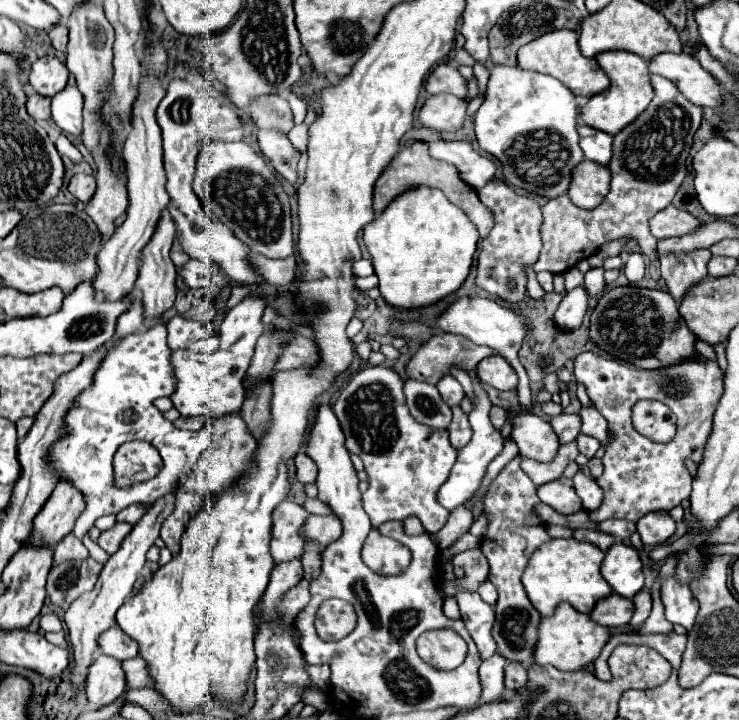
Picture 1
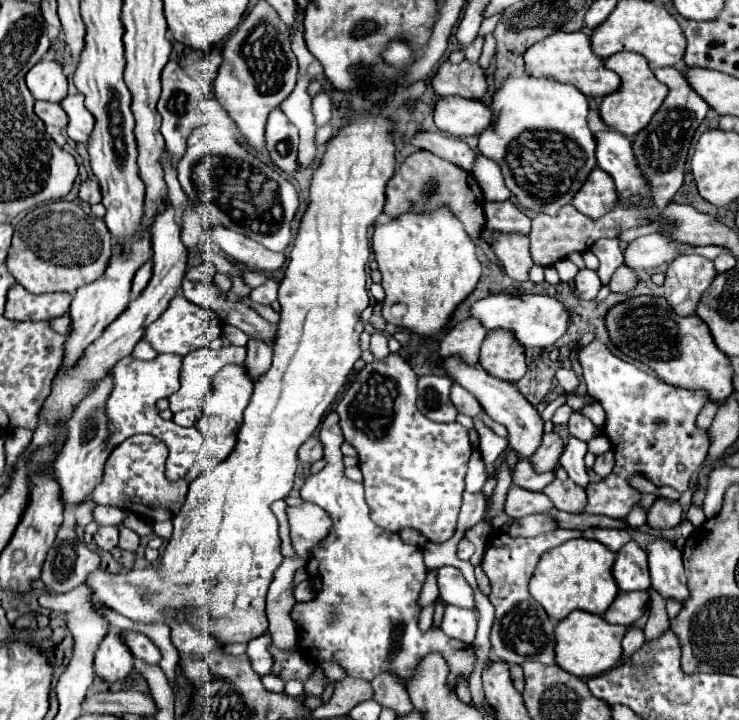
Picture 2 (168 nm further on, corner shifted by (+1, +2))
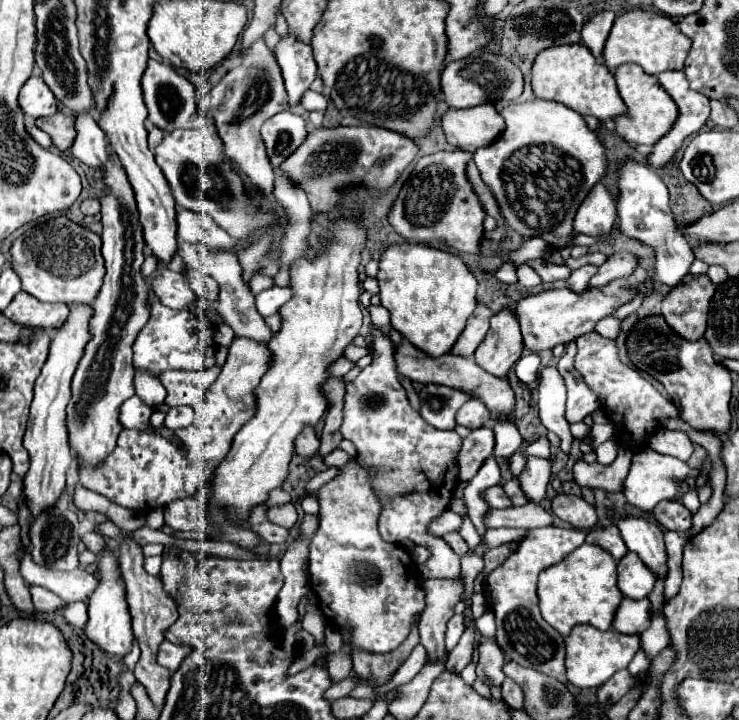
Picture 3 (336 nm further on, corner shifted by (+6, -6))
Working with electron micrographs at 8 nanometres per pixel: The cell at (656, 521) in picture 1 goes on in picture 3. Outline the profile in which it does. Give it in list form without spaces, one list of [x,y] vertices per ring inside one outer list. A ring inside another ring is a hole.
[[[677,500],[669,502],[659,502],[653,508],[653,514],[657,522],[665,530],[675,530],[675,532],[687,532],[691,528],[691,512]]]

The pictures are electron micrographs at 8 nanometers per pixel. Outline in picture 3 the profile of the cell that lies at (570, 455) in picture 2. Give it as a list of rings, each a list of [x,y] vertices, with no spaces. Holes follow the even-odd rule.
[[[555,368],[539,372],[539,418],[541,424],[561,438],[561,450],[569,454],[573,436],[565,422],[565,382]]]

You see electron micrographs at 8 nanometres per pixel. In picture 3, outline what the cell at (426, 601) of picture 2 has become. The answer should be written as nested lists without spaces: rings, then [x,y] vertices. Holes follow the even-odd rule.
[[[413,624],[409,638],[395,652],[371,654],[371,652],[365,652],[361,648],[353,648],[351,650],[353,670],[357,676],[361,676],[365,680],[375,680],[381,686],[387,680],[391,680],[393,672],[403,664],[403,660],[407,660],[407,656],[411,654],[411,650],[417,644],[419,644],[419,634],[417,634],[417,626]]]

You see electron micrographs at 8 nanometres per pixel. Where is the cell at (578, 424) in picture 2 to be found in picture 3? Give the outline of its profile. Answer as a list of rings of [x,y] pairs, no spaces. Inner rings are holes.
[[[569,342],[565,354],[557,362],[557,370],[567,384],[567,414],[565,414],[567,422],[581,422],[587,414],[599,410],[601,402],[585,384],[581,374],[577,374],[573,360],[575,360],[575,344]]]

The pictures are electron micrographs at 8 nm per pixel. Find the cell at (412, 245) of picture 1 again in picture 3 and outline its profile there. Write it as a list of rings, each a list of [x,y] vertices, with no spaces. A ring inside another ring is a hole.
[[[395,244],[391,246],[383,256],[379,264],[379,296],[381,304],[391,314],[391,326],[403,334],[415,348],[423,350],[431,358],[439,358],[447,352],[451,352],[453,344],[457,342],[459,334],[463,332],[469,316],[475,310],[475,292],[477,292],[477,280],[471,274],[471,270],[461,262],[459,256],[427,248],[421,244]]]

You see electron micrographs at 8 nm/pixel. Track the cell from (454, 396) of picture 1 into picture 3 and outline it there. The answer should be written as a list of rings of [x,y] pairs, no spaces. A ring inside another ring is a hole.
[[[471,400],[465,406],[461,406],[461,410],[457,412],[457,424],[465,426],[465,428],[481,428],[491,420],[491,412],[487,410],[487,406],[479,400]]]

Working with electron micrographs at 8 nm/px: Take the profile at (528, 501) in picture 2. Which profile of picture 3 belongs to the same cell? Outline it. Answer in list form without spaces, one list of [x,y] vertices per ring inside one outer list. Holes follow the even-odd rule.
[[[497,484],[497,486],[491,486],[491,488],[485,488],[481,492],[481,498],[491,506],[491,508],[509,508],[511,502],[507,498],[507,494],[503,492],[503,488]]]

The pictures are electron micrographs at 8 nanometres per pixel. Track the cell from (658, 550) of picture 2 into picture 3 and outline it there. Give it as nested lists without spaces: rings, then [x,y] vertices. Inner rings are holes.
[[[613,508],[607,510],[607,518],[619,528],[621,538],[625,540],[627,548],[631,552],[637,552],[641,560],[657,574],[667,574],[667,554],[665,554],[665,542],[663,542],[663,530],[659,524],[649,522],[643,516],[617,512]]]

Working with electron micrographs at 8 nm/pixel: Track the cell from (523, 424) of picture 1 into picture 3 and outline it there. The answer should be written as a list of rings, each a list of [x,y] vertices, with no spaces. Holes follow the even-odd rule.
[[[405,338],[395,344],[395,364],[397,364],[397,374],[409,378],[411,382],[421,382],[421,384],[445,384],[445,386],[453,386],[453,388],[461,388],[467,392],[473,392],[481,402],[485,402],[485,406],[489,406],[491,410],[491,418],[495,420],[497,414],[513,414],[513,390],[509,386],[507,380],[501,380],[497,376],[491,376],[489,372],[481,370],[475,364],[473,356],[453,356],[453,354],[443,354],[441,358],[429,358],[425,352],[417,350],[411,342],[407,342]]]

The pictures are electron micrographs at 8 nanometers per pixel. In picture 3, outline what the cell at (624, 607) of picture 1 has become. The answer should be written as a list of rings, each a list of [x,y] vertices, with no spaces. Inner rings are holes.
[[[625,598],[617,610],[613,628],[621,634],[641,634],[651,622],[651,602],[647,598]]]

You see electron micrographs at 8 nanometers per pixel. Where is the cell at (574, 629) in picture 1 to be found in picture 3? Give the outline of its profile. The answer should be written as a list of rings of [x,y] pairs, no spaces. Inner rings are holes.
[[[575,626],[571,634],[565,638],[567,644],[567,678],[573,686],[579,688],[599,688],[605,684],[615,672],[625,670],[627,664],[633,660],[635,652],[639,650],[639,636],[625,636],[617,630],[601,632],[593,626]]]

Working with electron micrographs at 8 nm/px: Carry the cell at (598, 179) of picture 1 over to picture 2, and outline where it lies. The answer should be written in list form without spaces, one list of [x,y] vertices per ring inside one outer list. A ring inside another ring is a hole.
[[[598,166],[588,174],[584,186],[572,198],[572,204],[578,212],[586,214],[588,218],[600,218],[614,208],[616,202],[616,186],[614,180],[600,170]]]

